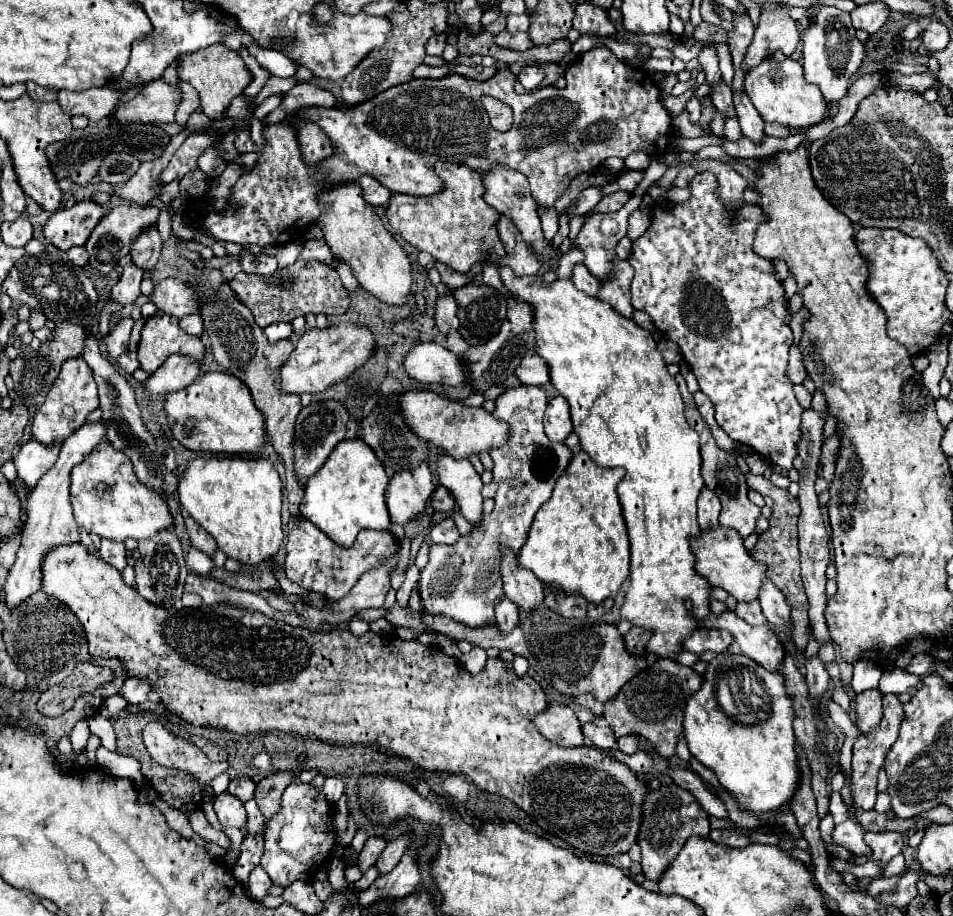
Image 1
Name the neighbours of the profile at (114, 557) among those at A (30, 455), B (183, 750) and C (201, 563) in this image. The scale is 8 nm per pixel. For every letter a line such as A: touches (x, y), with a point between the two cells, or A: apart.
A: apart
B: apart
C: apart

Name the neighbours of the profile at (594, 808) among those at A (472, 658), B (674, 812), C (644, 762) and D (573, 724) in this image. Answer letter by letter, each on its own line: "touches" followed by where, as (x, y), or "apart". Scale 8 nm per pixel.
A: touches (468, 671)
B: touches (641, 816)
C: touches (625, 765)
D: touches (549, 739)

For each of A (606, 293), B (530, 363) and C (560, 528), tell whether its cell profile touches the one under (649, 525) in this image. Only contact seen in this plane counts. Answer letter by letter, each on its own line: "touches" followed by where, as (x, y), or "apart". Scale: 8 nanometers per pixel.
A: touches (613, 309)
B: touches (546, 363)
C: touches (618, 501)

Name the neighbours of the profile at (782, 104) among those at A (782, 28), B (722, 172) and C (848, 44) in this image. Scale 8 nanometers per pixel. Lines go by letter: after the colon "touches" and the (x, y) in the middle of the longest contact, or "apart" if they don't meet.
A: touches (767, 57)
B: apart
C: touches (814, 84)

